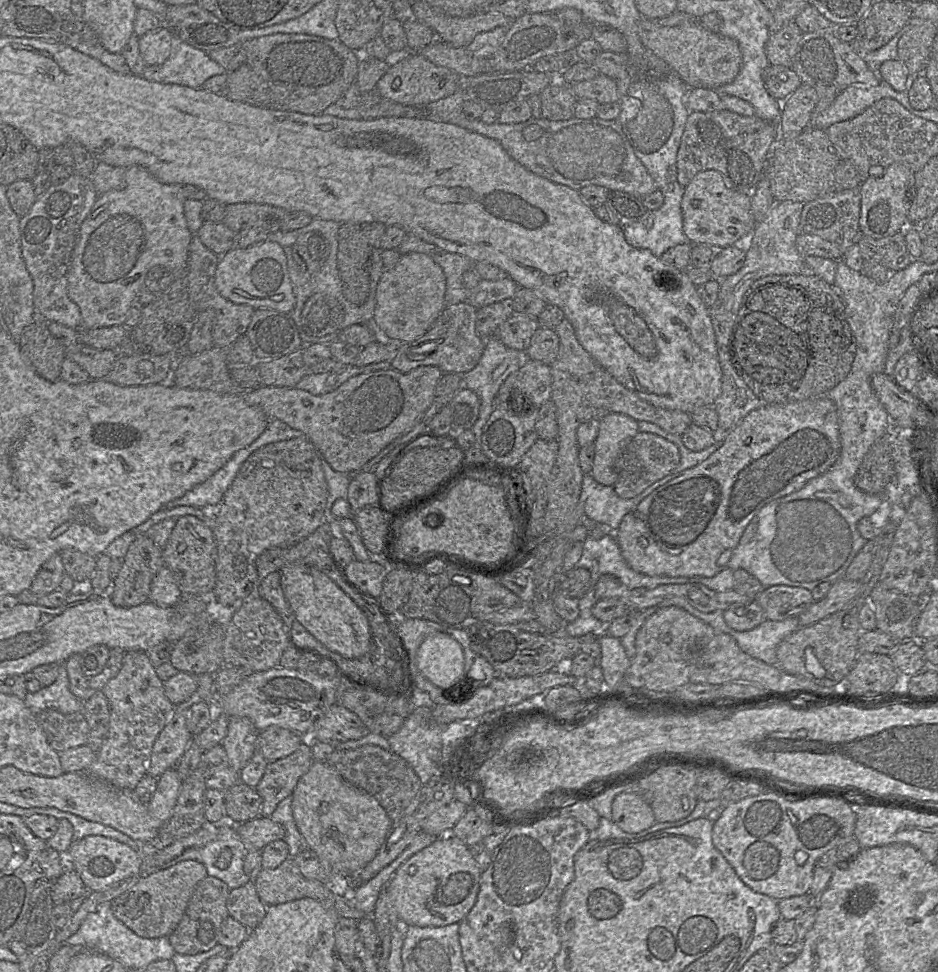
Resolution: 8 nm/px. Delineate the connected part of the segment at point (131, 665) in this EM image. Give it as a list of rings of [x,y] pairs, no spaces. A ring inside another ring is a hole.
[[[126,651],[121,669],[101,691],[110,707],[108,737],[86,773],[119,789],[133,791],[147,774],[153,744],[176,706],[166,698],[163,682],[144,651]]]

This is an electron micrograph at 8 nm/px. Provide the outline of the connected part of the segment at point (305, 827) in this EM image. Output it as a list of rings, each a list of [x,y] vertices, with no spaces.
[[[312,762],[291,798],[293,817],[304,842],[330,867],[335,878],[353,878],[376,856],[392,827],[374,797],[344,780],[326,762]]]

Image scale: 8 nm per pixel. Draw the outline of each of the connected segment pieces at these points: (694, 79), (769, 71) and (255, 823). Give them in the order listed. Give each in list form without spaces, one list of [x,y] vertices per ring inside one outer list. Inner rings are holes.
[[[642,18],[638,35],[643,45],[662,59],[689,88],[717,89],[731,83],[742,67],[742,52],[738,42],[704,28],[699,20],[680,26],[664,27],[656,21]]]
[[[770,64],[764,69],[762,79],[767,92],[781,102],[802,84],[793,69],[780,65]]]
[[[259,816],[235,825],[238,836],[248,851],[261,851],[267,844],[284,840],[284,828],[269,817]]]

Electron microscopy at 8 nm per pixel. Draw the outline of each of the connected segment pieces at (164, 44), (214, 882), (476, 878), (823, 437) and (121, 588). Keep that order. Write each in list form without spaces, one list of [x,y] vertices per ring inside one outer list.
[[[162,26],[139,38],[140,54],[147,66],[162,66],[171,53],[173,31]]]
[[[207,876],[195,887],[177,927],[168,936],[178,954],[195,955],[206,952],[218,944],[222,924],[229,916],[226,901],[230,889],[222,880]]]
[[[447,834],[402,863],[387,883],[387,893],[404,927],[444,927],[460,923],[473,908],[482,871],[469,846]]]
[[[815,397],[787,404],[763,405],[762,407],[751,411],[738,425],[722,436],[723,440],[721,441],[719,448],[709,458],[698,465],[683,471],[670,481],[655,489],[621,520],[618,529],[615,531],[615,538],[622,556],[633,570],[648,576],[715,576],[728,566],[732,553],[746,526],[763,506],[777,498],[798,491],[810,480],[829,470],[836,463],[841,452],[837,407],[835,403],[827,397]]]
[[[146,534],[129,546],[109,595],[114,605],[130,608],[150,601],[151,584],[164,565],[163,549]]]

